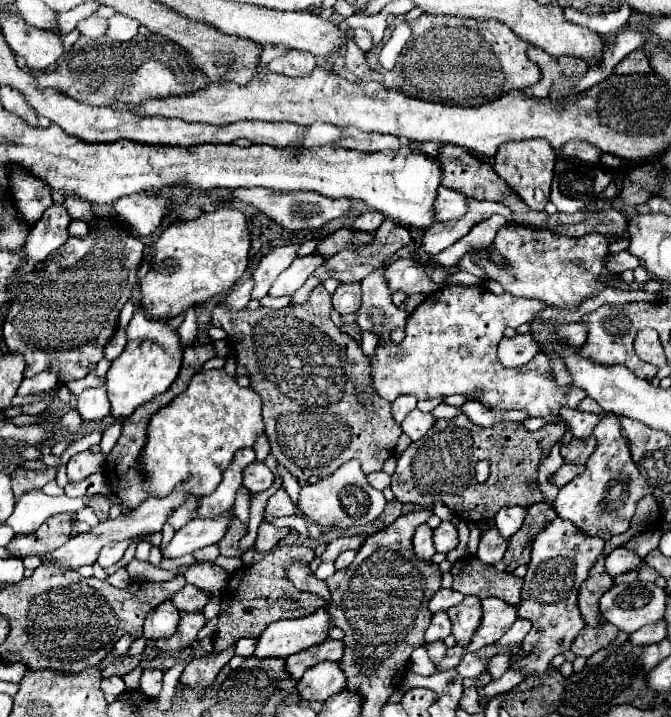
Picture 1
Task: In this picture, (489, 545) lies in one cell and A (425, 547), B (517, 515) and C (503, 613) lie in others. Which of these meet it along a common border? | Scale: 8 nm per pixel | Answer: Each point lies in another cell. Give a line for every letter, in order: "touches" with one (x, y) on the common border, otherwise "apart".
A: apart
B: touches (500, 532)
C: apart

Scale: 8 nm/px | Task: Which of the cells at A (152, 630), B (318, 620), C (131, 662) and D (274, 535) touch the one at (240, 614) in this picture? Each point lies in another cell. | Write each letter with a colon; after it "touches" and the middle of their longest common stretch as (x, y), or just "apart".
A: apart
B: touches (291, 618)
C: apart
D: touches (273, 548)

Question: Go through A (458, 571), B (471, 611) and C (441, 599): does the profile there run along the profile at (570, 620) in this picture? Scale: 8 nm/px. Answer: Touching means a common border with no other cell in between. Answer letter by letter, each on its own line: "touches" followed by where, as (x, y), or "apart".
A: touches (520, 593)
B: apart
C: apart

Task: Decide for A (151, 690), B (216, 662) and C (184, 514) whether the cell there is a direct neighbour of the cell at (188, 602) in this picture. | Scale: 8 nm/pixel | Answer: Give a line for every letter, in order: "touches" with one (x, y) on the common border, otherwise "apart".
A: apart
B: apart
C: apart

